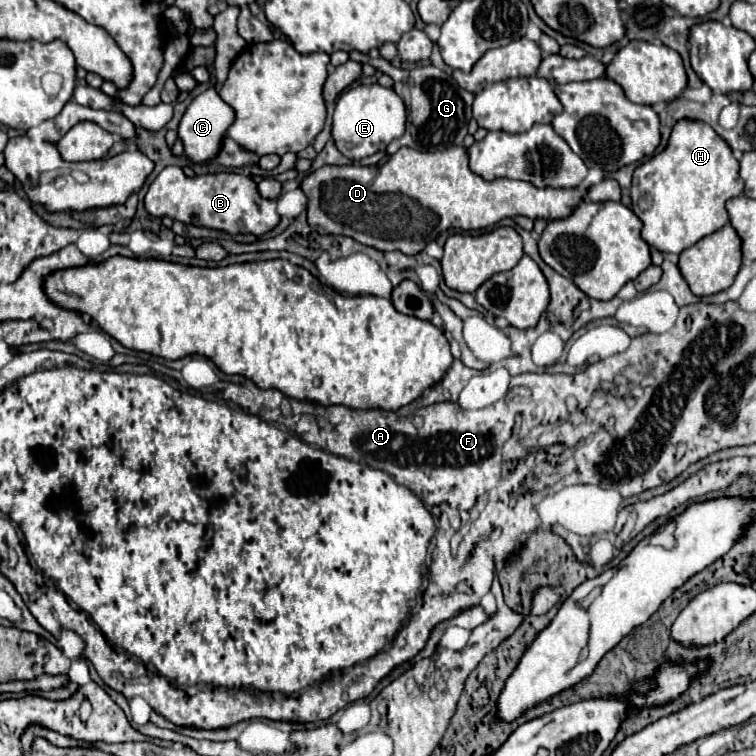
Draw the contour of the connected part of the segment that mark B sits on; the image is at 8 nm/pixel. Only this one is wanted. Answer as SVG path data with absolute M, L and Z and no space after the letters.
M168 166L158 174L158 178L148 188L144 206L152 216L158 218L170 216L172 220L180 220L184 224L218 228L228 232L230 236L234 234L262 236L280 222L280 216L276 212L276 200L262 198L258 194L256 182L250 176L234 172L218 172L188 178L182 172L182 168Z

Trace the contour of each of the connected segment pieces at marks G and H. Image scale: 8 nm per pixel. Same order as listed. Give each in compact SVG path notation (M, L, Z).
M382 62L382 72L394 80L394 92L406 104L406 132L402 138L388 144L386 152L394 154L402 146L414 150L444 150L450 146L460 146L464 136L468 134L468 122L472 118L472 102L474 96L462 90L452 76L446 72L428 66L418 66L412 70L394 68L390 62Z
M684 118L674 124L666 148L634 170L630 196L632 210L644 224L642 238L648 246L680 254L728 222L724 204L740 196L742 190L744 180L738 174L738 160L726 140L706 122Z

